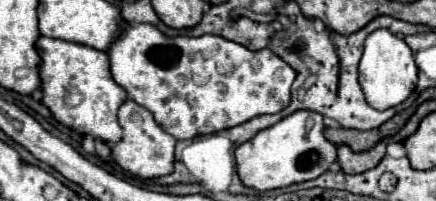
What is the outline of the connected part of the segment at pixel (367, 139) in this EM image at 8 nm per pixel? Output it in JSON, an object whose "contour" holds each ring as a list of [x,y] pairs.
{"contour":[[[386,121],[386,125],[372,129],[372,131],[356,131],[356,129],[332,129],[326,127],[324,129],[324,137],[338,145],[348,145],[352,151],[368,151],[372,149],[378,141],[382,141],[384,137],[394,135],[398,129],[394,129],[394,121]]]}

